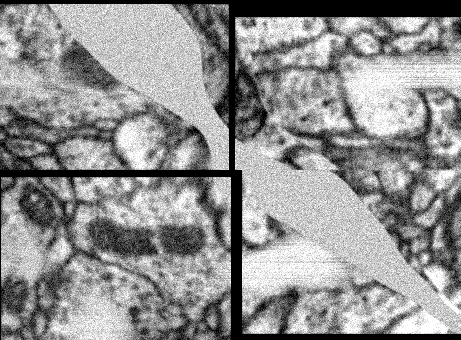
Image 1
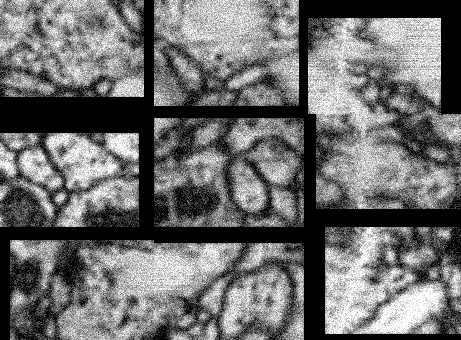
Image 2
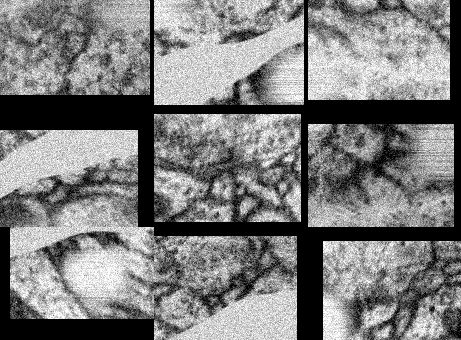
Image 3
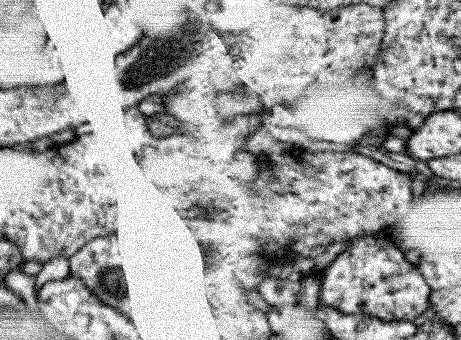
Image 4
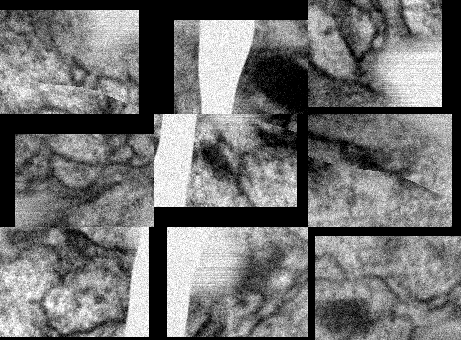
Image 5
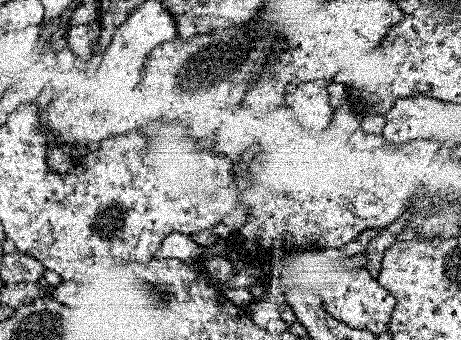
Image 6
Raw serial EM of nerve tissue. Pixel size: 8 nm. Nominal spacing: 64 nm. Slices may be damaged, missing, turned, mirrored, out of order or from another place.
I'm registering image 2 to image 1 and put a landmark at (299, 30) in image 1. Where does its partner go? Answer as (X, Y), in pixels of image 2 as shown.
(279, 43)

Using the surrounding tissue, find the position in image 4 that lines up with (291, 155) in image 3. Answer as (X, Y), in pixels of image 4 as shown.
(2, 232)

